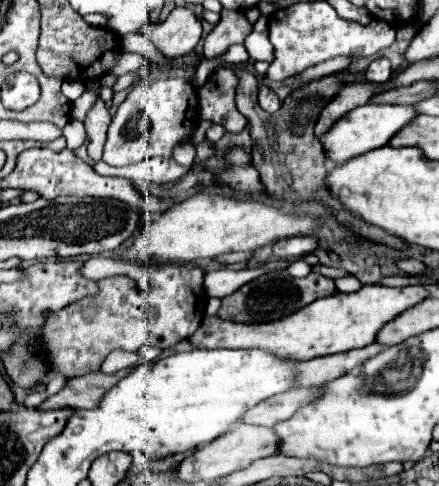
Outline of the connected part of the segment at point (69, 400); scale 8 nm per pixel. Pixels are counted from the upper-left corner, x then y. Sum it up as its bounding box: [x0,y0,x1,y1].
[39,368,131,410]

